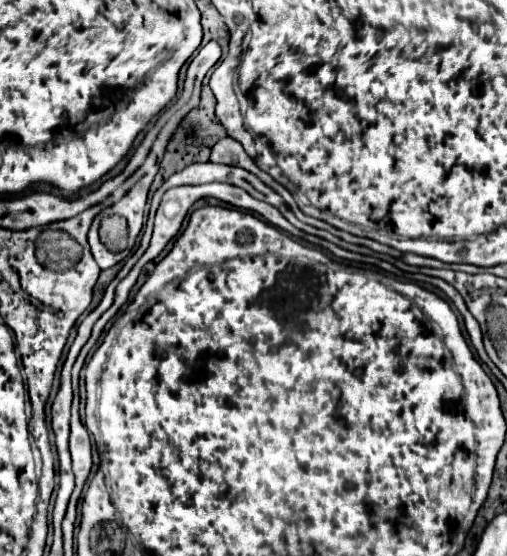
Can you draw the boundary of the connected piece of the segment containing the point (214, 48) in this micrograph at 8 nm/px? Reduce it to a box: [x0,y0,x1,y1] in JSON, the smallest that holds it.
[193,40,222,74]

